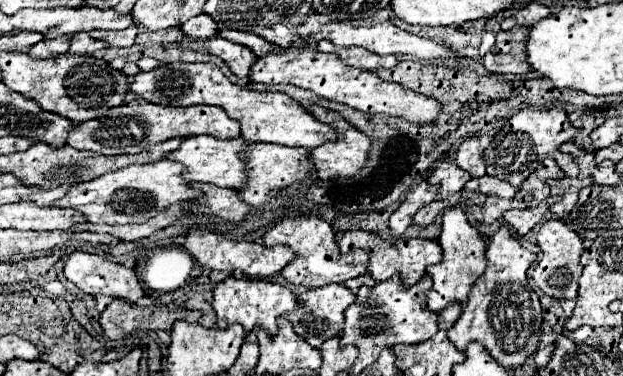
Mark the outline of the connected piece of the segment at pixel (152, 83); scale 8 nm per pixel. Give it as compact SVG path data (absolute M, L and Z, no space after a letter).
M169 63L149 73L139 73L131 81L131 91L151 103L159 105L219 105L231 119L241 123L241 137L251 143L279 143L287 147L315 149L327 141L335 141L337 133L331 125L315 119L305 107L285 93L259 93L231 83L223 71L213 63Z

